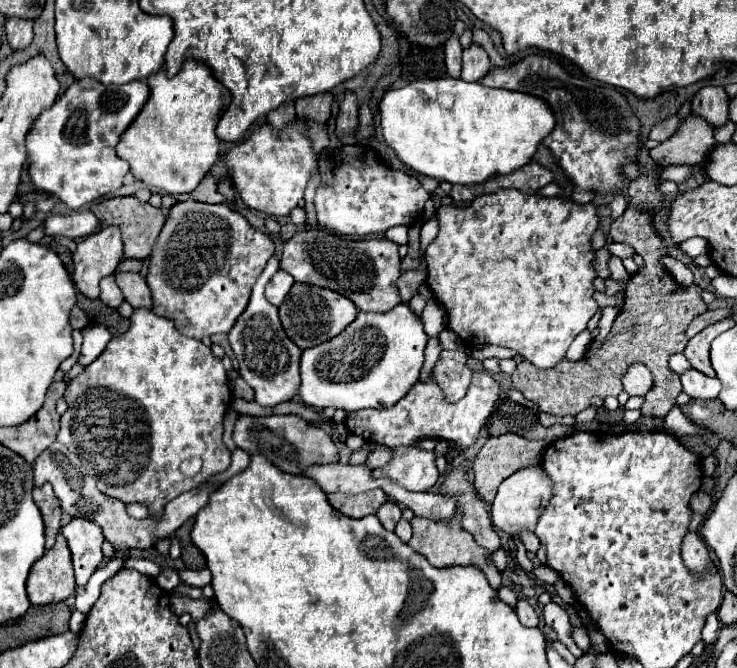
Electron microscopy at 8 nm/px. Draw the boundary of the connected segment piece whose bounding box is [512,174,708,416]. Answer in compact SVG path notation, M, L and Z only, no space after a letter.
M650 174L636 178L630 188L630 204L626 212L612 222L610 238L614 242L626 242L632 244L634 250L644 256L646 266L640 268L630 280L628 288L624 292L624 304L612 324L610 334L606 340L598 342L594 340L580 362L568 362L562 360L554 370L542 370L532 366L528 360L522 360L512 374L512 384L518 388L524 398L536 402L540 412L548 414L578 414L584 408L590 406L590 398L606 398L606 396L618 396L622 392L622 376L628 370L630 364L642 362L650 368L654 374L654 388L645 395L645 401L641 407L643 416L666 416L672 406L676 406L676 396L682 392L678 388L676 376L668 368L668 358L676 352L682 352L688 344L686 328L692 322L694 316L708 310L704 300L700 298L702 288L680 286L658 262L660 256L668 254L662 246L662 240L658 238L656 230L650 224L646 210L636 210L634 206L658 206L660 202L660 190L658 190L660 174Z

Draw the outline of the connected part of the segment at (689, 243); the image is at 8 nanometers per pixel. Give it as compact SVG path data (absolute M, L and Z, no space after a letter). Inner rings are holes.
M704 238L686 240L686 242L680 244L680 248L682 248L682 252L684 252L686 256L690 256L690 258L696 258L696 256L700 256L700 254L708 254L708 244L706 244Z

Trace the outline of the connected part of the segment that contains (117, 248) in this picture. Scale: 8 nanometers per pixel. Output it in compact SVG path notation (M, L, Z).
M116 226L102 228L96 234L90 234L88 238L78 242L78 248L74 252L74 284L76 288L88 296L98 298L100 288L98 282L104 276L114 274L116 266L120 264L124 246L120 238L120 230Z

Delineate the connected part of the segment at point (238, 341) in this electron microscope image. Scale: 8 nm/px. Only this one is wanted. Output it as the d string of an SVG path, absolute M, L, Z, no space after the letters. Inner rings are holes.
M272 256L254 284L248 308L244 310L244 314L238 318L238 322L228 334L230 346L240 364L240 376L252 386L254 400L260 406L268 406L268 408L274 408L286 400L292 400L298 394L298 386L300 386L302 350L286 336L278 318L278 308L264 298L264 286L270 282L274 272L278 270L280 270L280 258Z

